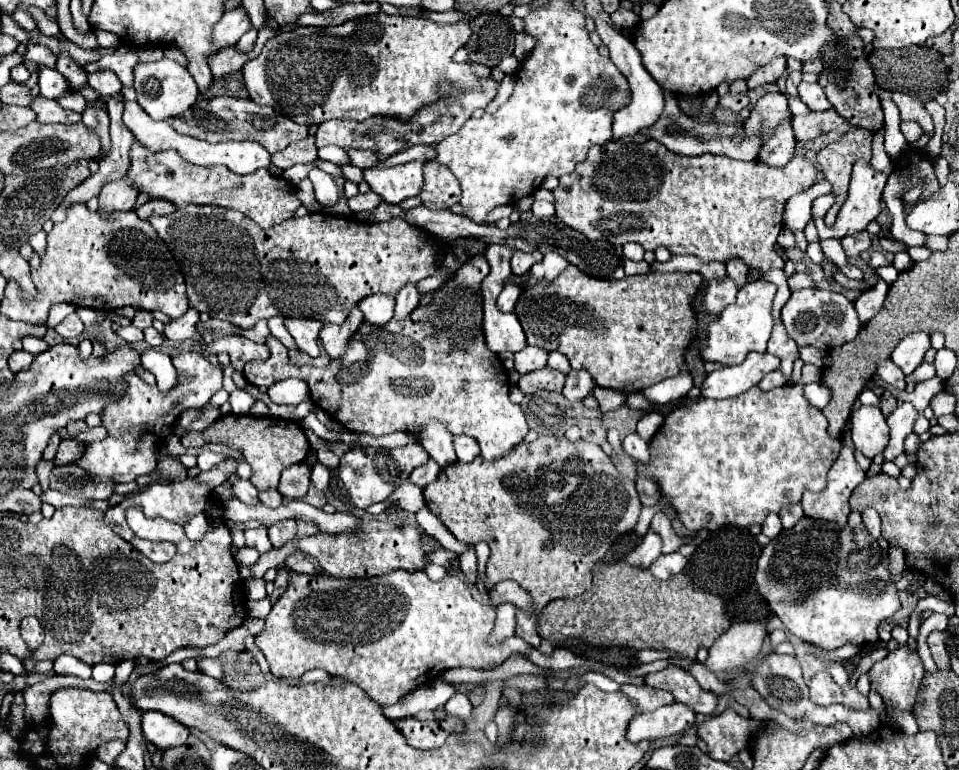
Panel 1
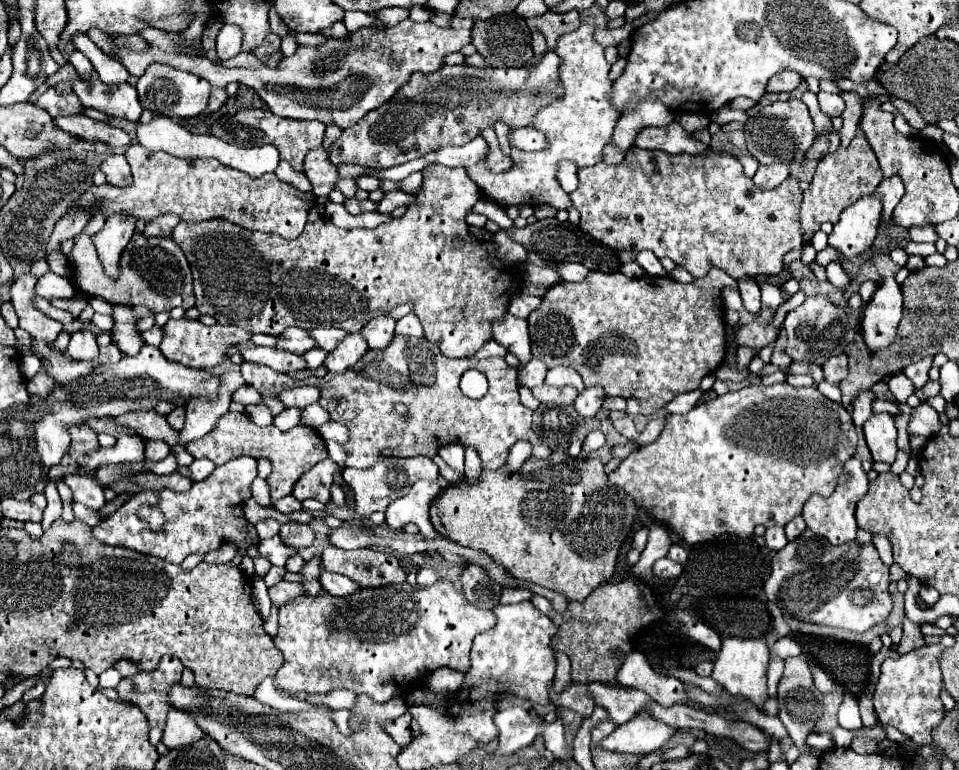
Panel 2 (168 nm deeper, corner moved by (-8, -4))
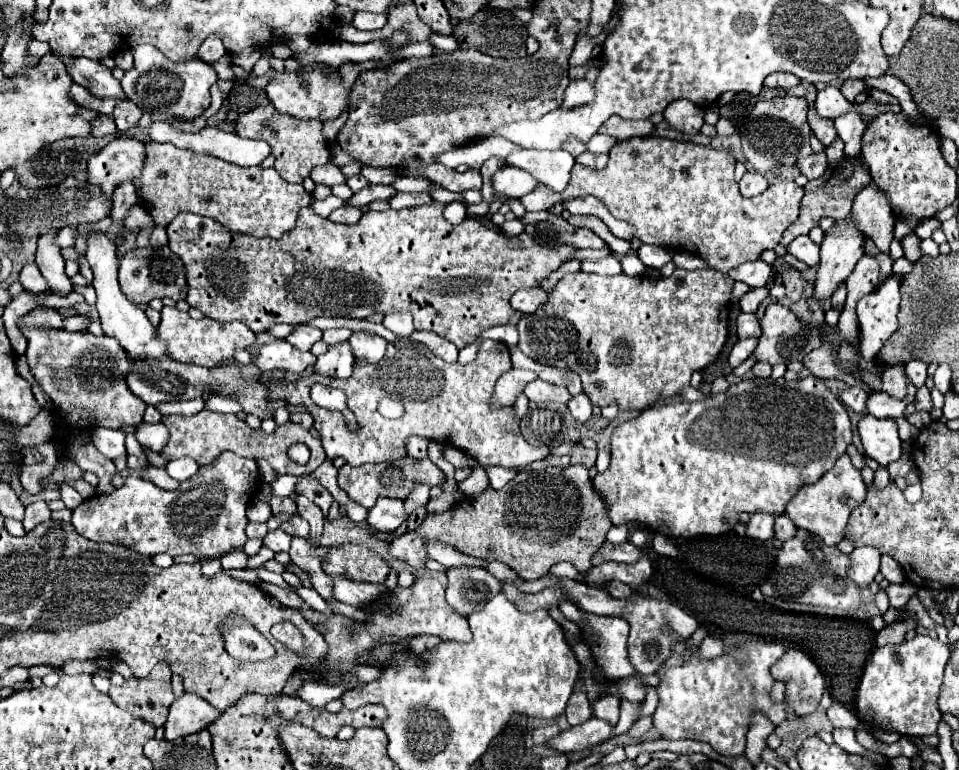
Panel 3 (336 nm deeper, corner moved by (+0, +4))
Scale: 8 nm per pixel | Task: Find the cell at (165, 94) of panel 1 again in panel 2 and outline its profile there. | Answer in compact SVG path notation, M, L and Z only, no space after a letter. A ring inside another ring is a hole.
M150 63L146 73L136 81L136 91L138 99L144 109L156 113L156 115L168 115L168 117L180 117L180 119L190 119L206 111L208 99L212 85L204 81L198 75L180 71L170 65L160 65L160 63Z

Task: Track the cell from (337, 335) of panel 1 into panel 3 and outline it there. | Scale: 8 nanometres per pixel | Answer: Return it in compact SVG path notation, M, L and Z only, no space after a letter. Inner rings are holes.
M344 341L340 345L330 345L328 351L318 357L314 369L316 373L324 377L344 377L346 379L352 375L352 365L354 365L352 349L348 341Z

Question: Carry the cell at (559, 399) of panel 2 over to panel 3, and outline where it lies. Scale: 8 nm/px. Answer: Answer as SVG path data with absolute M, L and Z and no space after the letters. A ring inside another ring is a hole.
M534 379L532 383L528 383L526 389L524 389L524 395L530 401L536 401L536 403L546 403L546 401L566 403L572 397L566 387L552 385L552 383L546 383L546 381L540 381L540 379Z

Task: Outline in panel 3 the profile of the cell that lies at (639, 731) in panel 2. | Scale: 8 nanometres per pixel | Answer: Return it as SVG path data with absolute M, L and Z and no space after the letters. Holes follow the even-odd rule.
M592 717L582 725L570 727L562 731L558 737L554 737L548 747L560 751L560 753L572 753L572 751L584 751L594 745L600 745L608 741L614 735L614 725L610 725L604 719Z

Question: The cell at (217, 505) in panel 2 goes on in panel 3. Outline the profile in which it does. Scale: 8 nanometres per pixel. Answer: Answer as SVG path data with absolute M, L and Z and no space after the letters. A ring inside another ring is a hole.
M224 451L214 463L202 465L198 473L194 475L194 483L186 491L164 491L156 487L154 483L148 483L138 477L128 477L126 483L120 489L114 489L110 495L94 495L86 499L80 507L72 511L72 525L76 531L90 539L90 541L106 541L106 543L116 543L116 545L126 545L142 555L158 555L158 553L168 553L172 557L184 555L184 553L194 553L200 559L212 559L212 557L222 557L228 551L240 549L246 543L246 533L244 527L248 523L246 519L246 505L250 499L254 499L260 483L260 473L258 465L254 459L238 457L232 451Z

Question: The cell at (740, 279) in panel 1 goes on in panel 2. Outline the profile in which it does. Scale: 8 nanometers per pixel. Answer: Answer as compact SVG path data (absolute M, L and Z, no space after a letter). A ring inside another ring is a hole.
M740 281L738 291L742 297L742 305L748 313L758 313L762 303L760 303L760 289L756 281Z

